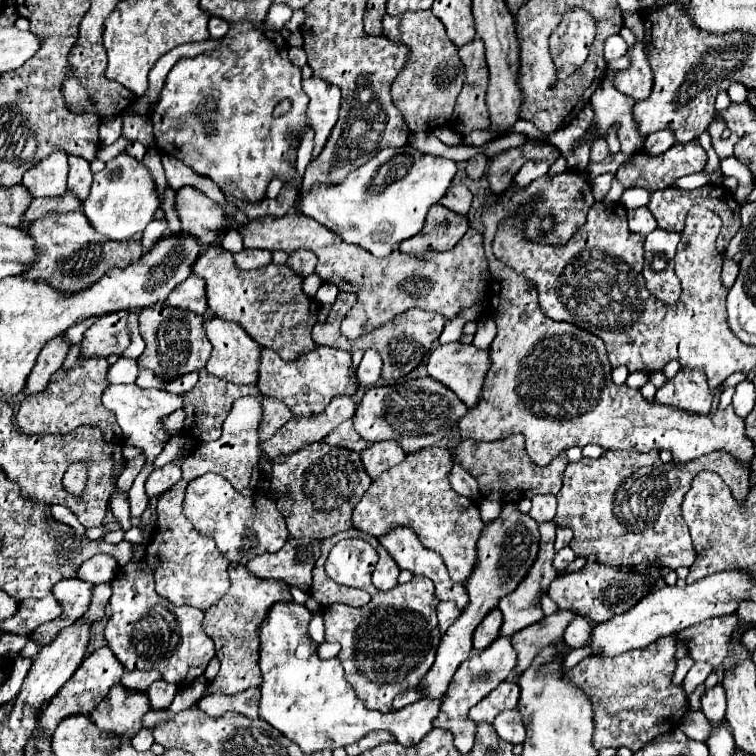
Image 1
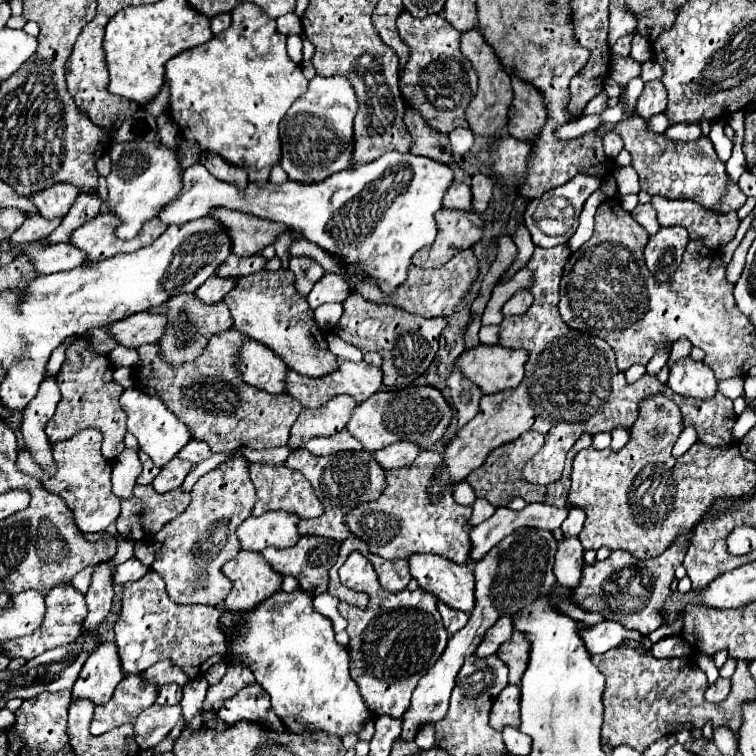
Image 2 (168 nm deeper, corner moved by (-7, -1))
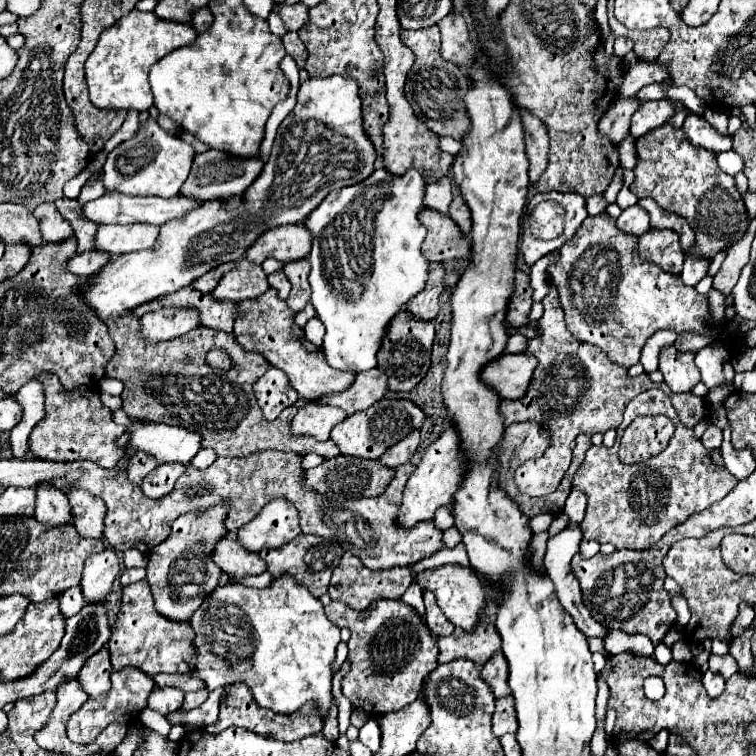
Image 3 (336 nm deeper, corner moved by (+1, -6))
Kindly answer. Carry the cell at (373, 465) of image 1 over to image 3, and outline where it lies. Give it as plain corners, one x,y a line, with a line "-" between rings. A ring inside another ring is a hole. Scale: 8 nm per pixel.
414,431
414,435
408,435
406,439
402,439
402,443
396,443
394,447
390,447
378,461
390,469
396,469
398,465
412,459
418,445
420,445
420,431

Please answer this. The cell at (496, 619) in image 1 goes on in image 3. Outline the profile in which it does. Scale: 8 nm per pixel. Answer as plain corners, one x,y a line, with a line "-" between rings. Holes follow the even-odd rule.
482,621
474,631
454,629
448,637
438,637
438,663
450,663
454,659
470,659
482,667
494,651
500,649
500,635
490,621

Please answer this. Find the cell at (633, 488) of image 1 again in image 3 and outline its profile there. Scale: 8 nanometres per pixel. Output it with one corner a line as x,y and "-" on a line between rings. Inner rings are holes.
660,389
644,391
628,403
614,447
608,449
592,445
586,451
582,465
574,473
572,487
580,489
588,497
586,517
580,523
582,541
612,543
616,549
644,551
658,543
666,531
680,525
692,513
704,511
712,503
724,499
728,491
736,487
736,483
738,479
724,467
720,449
706,449
698,439
694,439
692,429
678,423
668,395
-
636,415
666,415
676,421
676,431
664,453
642,463
626,465
618,459
620,435

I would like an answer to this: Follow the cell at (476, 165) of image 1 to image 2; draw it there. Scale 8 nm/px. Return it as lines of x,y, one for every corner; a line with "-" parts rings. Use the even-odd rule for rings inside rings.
476,174
472,178
472,210
482,214
486,212
490,198
492,198
492,188
494,188
494,180
486,174

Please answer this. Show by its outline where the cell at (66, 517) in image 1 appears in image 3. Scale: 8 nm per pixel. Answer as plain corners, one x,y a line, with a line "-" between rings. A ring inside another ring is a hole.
138,549
124,551
122,559
124,559
124,567
126,569
130,569
130,567
146,567
146,563
148,563
148,555
140,553

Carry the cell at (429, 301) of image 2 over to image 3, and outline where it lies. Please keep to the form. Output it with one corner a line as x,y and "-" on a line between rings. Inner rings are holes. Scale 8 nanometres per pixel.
434,265
430,269
424,291
414,295
406,303
406,311
410,315
414,315
416,319
424,319
424,321
432,321
438,315
438,297
444,291
444,275
446,275
444,265

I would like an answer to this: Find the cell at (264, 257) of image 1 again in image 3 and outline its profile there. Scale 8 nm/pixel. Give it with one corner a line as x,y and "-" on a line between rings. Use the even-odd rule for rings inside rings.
230,261
230,263
222,263
222,265
218,265
216,269
208,271
206,275
202,275
192,287
198,289
198,291
202,291
202,293
210,293
210,291
218,285
218,281
222,279
222,275
224,275
226,271
230,271
230,269
234,269
234,267
236,267
234,261

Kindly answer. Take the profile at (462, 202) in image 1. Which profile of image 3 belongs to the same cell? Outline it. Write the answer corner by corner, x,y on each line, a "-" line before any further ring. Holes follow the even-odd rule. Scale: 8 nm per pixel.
442,177
440,181
430,183
426,187
424,199
426,199
426,207
428,209
434,209
434,211
438,211
442,215
448,215
448,207
450,207
450,203
454,199
454,195
452,195
452,181
448,177

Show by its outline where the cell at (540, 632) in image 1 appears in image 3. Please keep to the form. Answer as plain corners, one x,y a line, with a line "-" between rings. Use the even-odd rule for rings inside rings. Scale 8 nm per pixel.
496,651
492,655
492,659
482,667
480,675
482,675
482,679
486,679
486,683
492,685
496,699
510,695
510,687
508,687
508,661
504,659
502,651

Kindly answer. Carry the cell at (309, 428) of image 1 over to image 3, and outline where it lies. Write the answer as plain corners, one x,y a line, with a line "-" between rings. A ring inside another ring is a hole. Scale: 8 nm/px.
304,403
296,417
290,423
290,433
292,435
310,435
316,437
318,441
330,439
330,431
336,423
344,421
348,415
330,405
318,405
318,403

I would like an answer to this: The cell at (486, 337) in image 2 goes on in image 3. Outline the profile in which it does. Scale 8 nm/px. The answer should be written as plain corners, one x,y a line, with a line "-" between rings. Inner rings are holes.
516,333
516,335
510,335
508,337
508,343
504,347
504,353
522,353
526,347
526,337

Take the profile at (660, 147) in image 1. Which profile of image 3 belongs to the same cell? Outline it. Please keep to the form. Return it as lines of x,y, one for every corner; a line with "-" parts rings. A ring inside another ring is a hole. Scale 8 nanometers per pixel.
688,115
682,133
692,145
702,145
710,151
728,151
732,149
732,137
730,135
720,135
714,131
714,127
700,115

